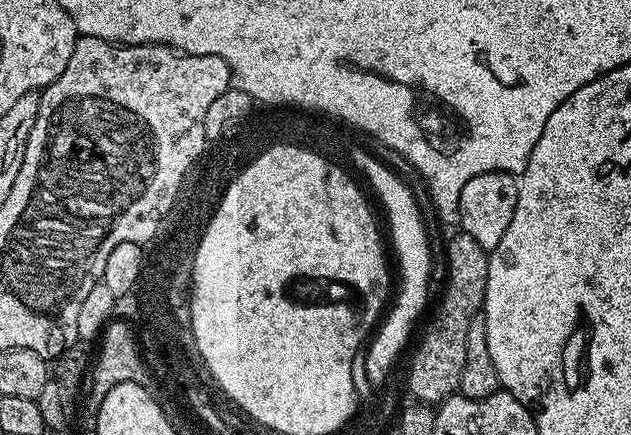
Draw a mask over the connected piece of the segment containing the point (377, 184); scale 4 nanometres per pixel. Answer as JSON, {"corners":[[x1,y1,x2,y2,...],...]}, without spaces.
{"corners":[[361,148,354,150,351,160,365,176,385,210,389,226,387,236,394,261,395,258,397,260,395,268,399,297,396,298,395,305,393,305,393,300,389,311,382,317,377,331,370,337,365,348,367,357,365,380,370,385,382,372,387,372,400,363,399,355,402,354,403,347,406,346,407,339,410,338,411,331,414,330,415,323,418,322,419,315,422,314,423,307,427,304,427,286,431,282,433,252,419,204,408,184,377,157]]}

